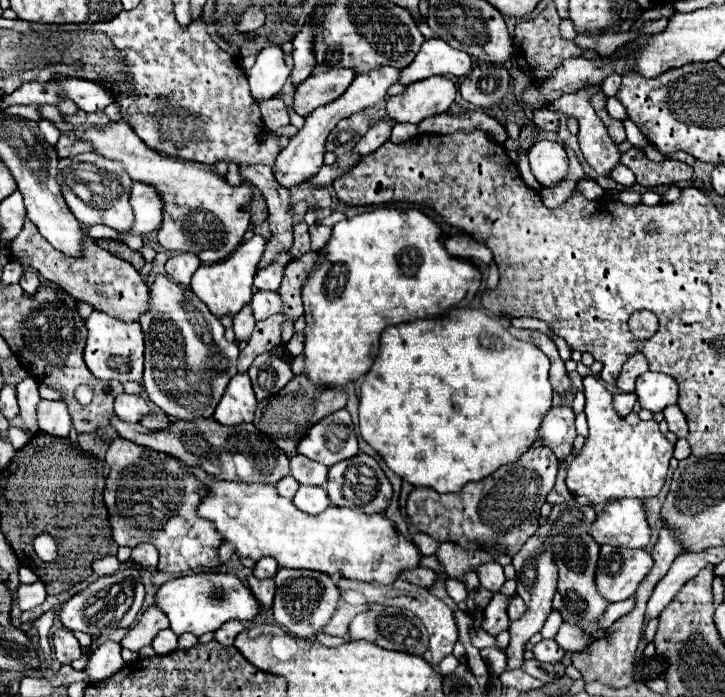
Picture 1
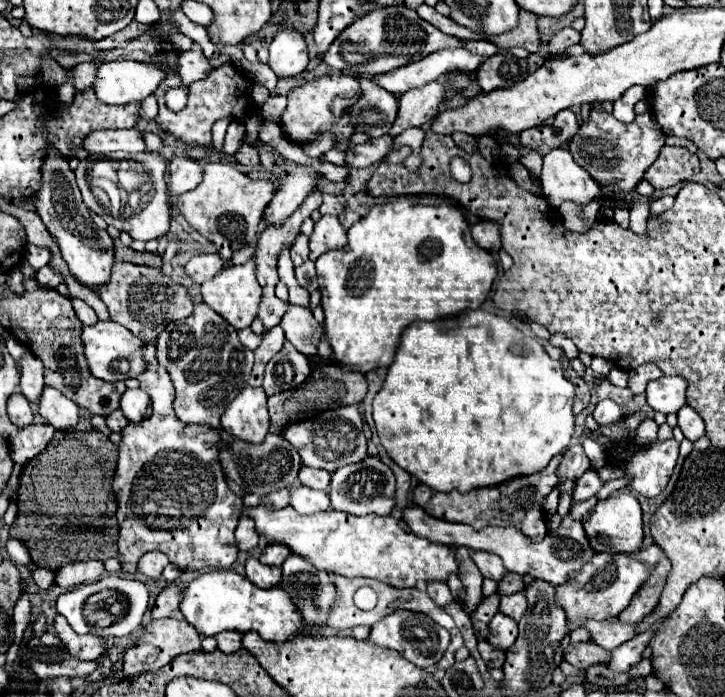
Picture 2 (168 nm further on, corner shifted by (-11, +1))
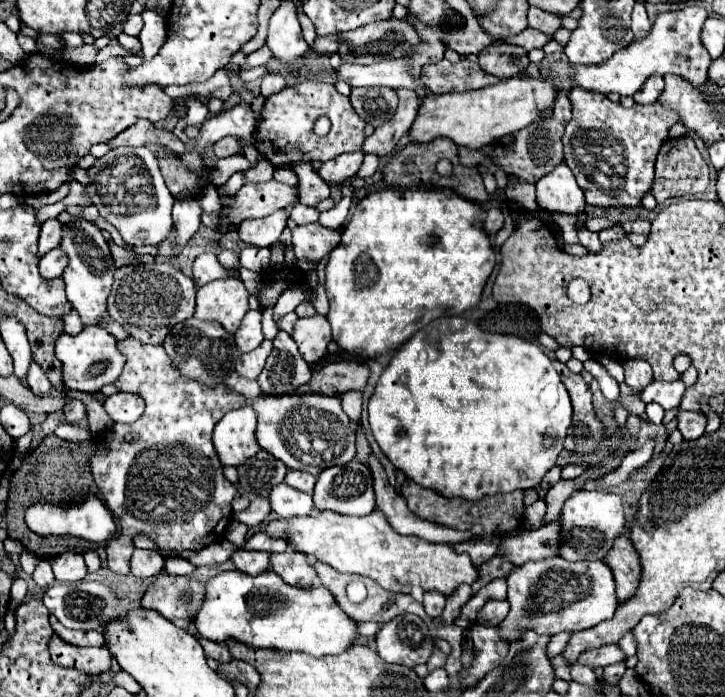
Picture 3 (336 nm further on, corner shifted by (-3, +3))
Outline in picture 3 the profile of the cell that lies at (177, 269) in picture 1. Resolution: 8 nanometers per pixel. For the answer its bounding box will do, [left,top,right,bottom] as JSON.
[192,253,230,287]

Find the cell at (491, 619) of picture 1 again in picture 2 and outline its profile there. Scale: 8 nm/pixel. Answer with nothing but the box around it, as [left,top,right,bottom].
[488,611,518,649]

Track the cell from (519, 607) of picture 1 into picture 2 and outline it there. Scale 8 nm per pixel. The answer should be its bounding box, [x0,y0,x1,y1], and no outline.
[500,593,528,621]

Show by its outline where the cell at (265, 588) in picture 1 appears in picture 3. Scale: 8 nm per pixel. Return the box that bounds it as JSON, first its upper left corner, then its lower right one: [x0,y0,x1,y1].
[230,549,268,575]

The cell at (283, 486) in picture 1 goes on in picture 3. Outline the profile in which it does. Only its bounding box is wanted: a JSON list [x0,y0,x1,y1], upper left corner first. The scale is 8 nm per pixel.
[236,497,270,527]

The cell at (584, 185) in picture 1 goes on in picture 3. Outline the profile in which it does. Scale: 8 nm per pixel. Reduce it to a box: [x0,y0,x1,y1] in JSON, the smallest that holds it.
[536,163,586,215]

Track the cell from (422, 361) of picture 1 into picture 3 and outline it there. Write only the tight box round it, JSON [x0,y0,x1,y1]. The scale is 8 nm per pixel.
[368,317,572,501]

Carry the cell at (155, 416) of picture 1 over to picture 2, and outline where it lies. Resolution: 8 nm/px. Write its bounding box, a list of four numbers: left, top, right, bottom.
[112,347,242,573]

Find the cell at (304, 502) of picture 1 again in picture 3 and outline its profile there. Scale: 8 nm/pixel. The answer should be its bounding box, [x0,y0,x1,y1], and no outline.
[270,483,314,517]

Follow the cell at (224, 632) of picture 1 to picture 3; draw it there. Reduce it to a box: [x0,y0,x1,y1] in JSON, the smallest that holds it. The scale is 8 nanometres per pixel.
[200,637,232,663]

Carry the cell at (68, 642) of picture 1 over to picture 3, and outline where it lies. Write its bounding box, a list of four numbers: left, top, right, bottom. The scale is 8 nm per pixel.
[50,615,104,647]

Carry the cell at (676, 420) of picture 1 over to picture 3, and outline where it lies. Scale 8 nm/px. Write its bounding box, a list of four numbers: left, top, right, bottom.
[678,411,708,439]

